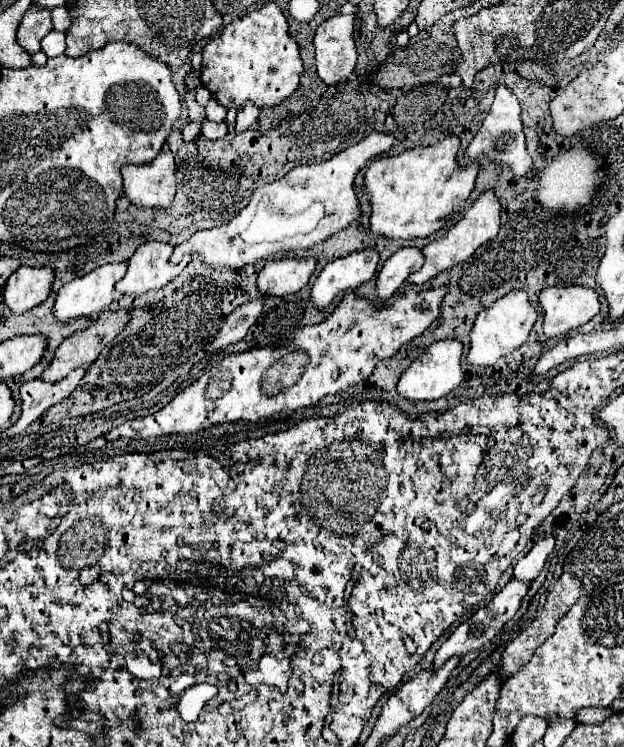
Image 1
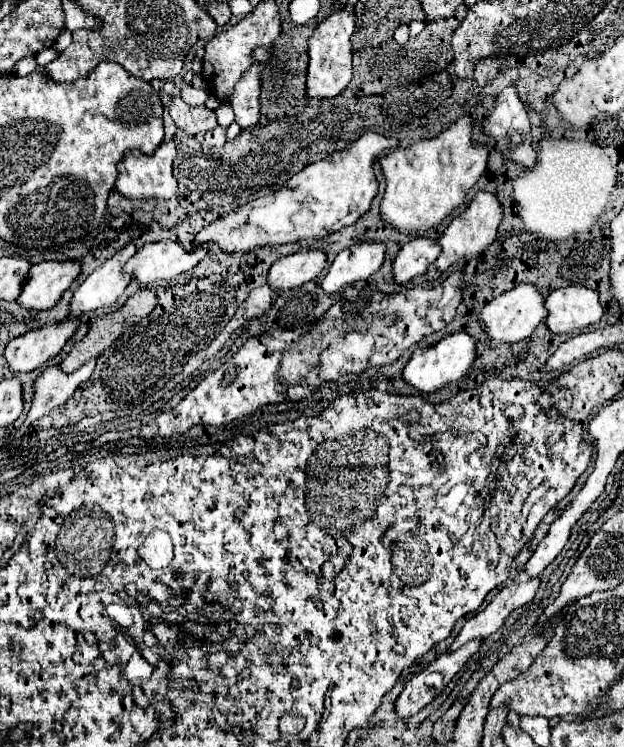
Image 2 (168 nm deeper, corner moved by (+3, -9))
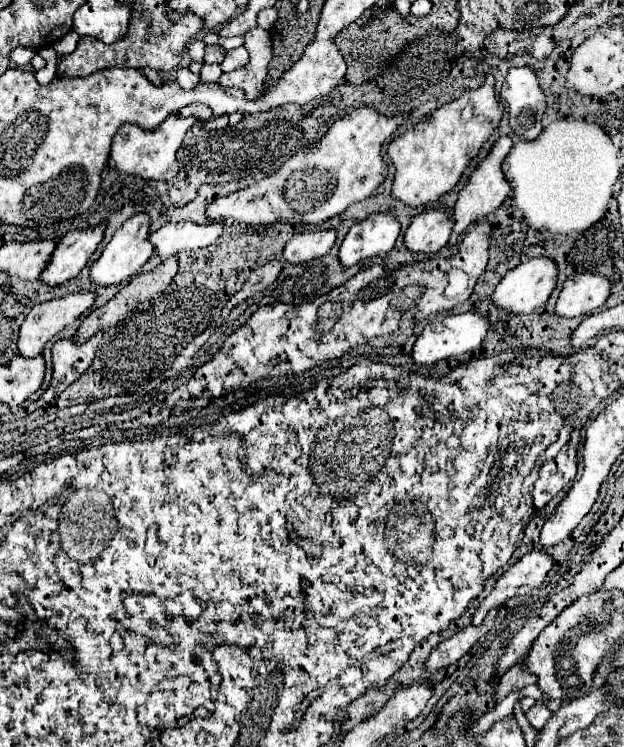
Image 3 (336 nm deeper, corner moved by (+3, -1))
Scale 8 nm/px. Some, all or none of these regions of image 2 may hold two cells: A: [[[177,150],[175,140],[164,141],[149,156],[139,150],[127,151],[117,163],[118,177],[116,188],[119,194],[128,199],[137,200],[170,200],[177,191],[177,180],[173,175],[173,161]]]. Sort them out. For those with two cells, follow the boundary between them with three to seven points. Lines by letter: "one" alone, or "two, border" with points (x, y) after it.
A: one

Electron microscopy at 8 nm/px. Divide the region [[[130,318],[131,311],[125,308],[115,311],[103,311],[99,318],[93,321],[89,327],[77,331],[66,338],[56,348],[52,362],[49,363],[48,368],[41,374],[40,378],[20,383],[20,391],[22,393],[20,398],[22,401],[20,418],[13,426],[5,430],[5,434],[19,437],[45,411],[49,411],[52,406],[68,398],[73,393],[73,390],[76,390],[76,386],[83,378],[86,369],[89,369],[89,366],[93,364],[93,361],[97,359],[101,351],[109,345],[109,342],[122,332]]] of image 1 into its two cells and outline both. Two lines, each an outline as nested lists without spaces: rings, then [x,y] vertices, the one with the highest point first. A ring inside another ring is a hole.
[[[125,308],[115,311],[103,311],[99,318],[93,321],[89,327],[71,334],[56,348],[55,356],[52,362],[49,363],[48,368],[41,374],[41,379],[47,382],[60,382],[76,368],[89,369],[89,366],[93,364],[101,351],[109,345],[109,342],[122,332],[130,318],[131,311]]]
[[[76,368],[60,382],[47,382],[40,378],[20,383],[22,411],[19,420],[5,430],[5,434],[19,437],[25,429],[36,422],[45,411],[68,398],[76,390],[86,368]]]

